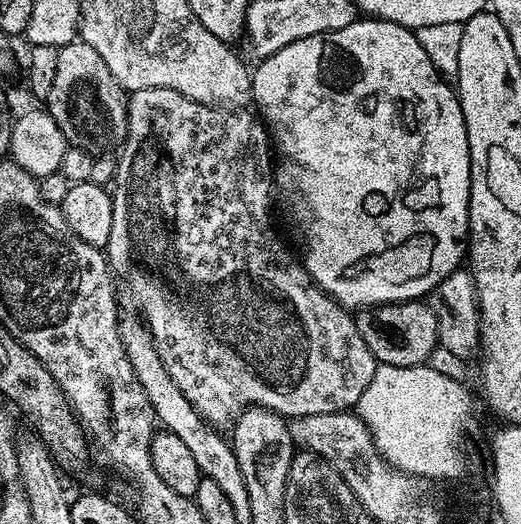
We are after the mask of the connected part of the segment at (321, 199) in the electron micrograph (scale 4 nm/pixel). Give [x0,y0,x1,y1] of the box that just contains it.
[252,18,470,310]

